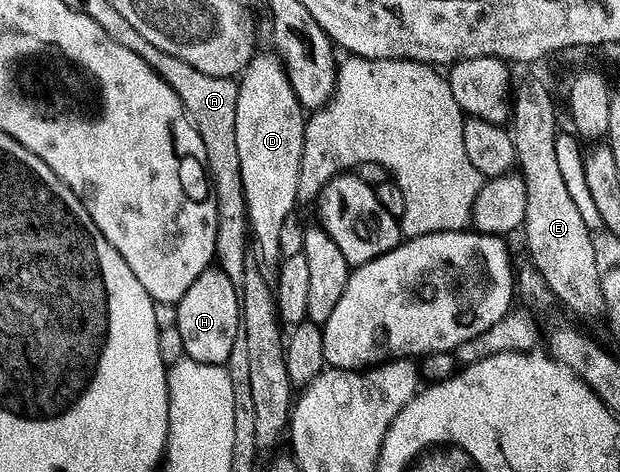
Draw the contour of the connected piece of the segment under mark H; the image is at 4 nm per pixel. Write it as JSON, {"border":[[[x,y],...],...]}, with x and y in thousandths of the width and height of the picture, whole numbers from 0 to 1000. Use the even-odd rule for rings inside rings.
{"border":[[[352,564],[331,570],[318,597],[298,614],[282,646],[282,689],[292,699],[300,761],[358,773],[371,765],[376,725],[389,699],[387,625],[382,604]]]}

